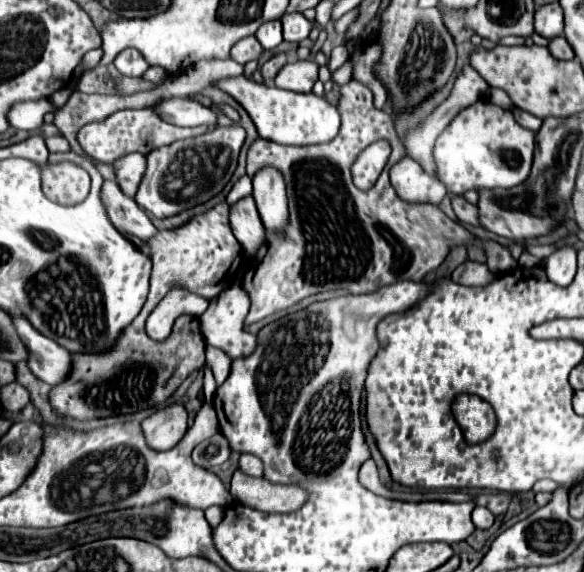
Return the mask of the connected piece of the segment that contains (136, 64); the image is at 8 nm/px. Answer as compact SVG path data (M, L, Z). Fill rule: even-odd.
M133 48L123 50L123 52L115 58L113 64L115 64L115 68L117 68L123 76L131 76L131 78L143 76L143 72L149 68L149 64L145 64L145 58L143 58L137 50L133 50Z

